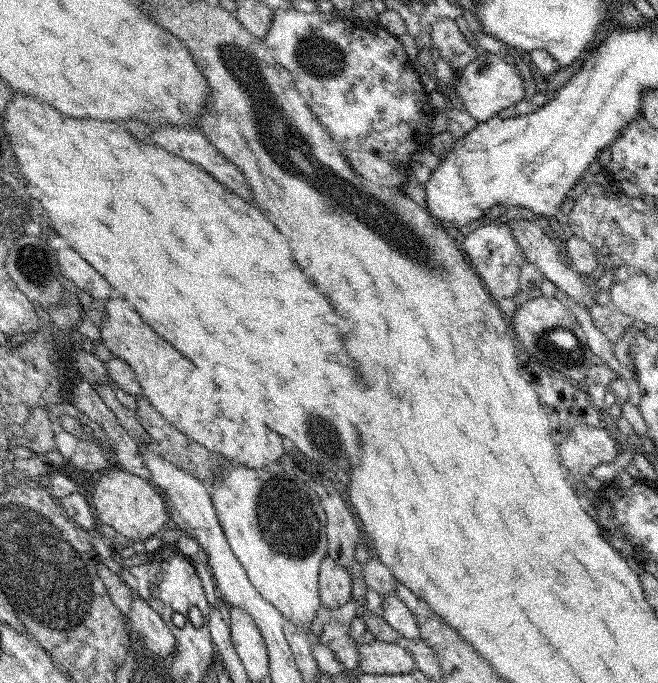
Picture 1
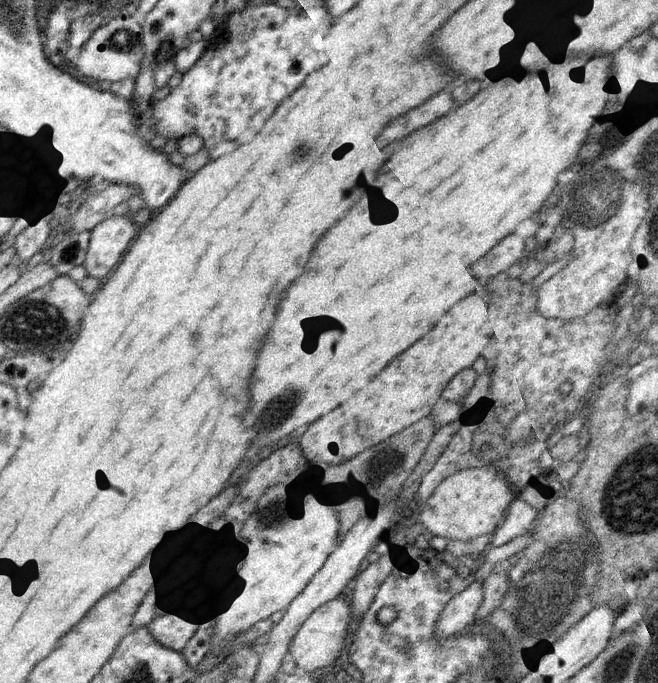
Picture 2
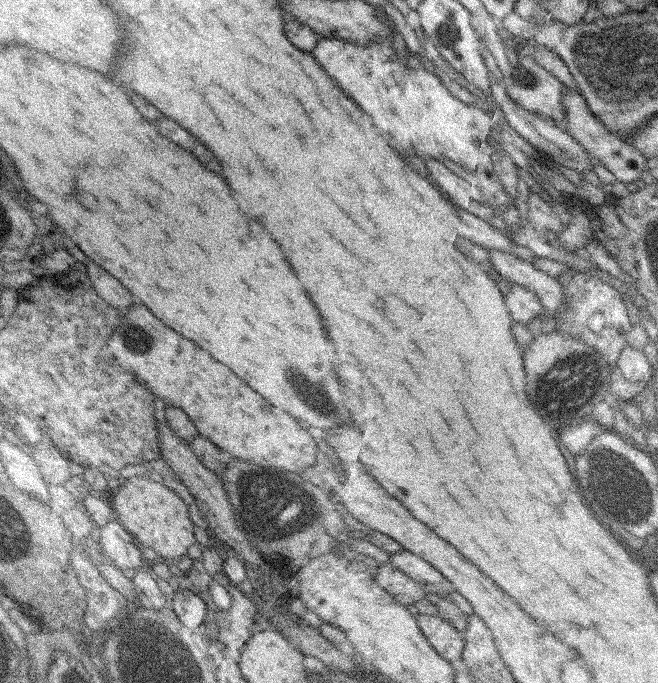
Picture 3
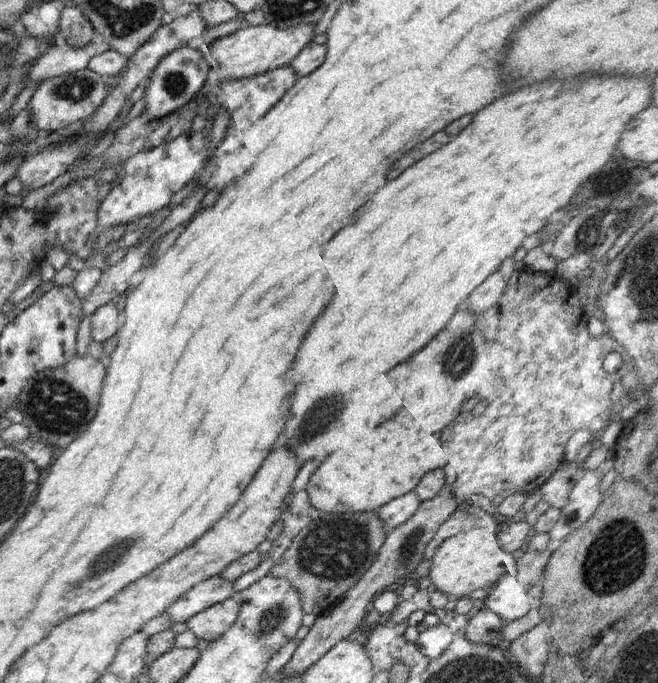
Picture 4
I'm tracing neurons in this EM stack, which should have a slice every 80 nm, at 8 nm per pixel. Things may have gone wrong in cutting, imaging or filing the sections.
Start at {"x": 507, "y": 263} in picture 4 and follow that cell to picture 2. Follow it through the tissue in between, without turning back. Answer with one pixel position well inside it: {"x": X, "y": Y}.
{"x": 509, "y": 250}

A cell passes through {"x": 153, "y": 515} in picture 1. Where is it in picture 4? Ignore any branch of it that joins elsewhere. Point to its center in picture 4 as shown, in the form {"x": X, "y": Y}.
{"x": 475, "y": 560}

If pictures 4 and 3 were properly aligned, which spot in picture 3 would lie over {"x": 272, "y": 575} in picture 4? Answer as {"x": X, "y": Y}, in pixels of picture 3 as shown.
{"x": 339, "y": 548}

